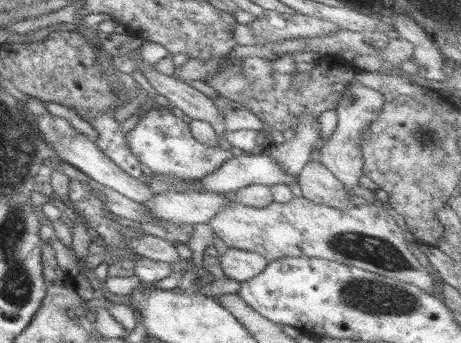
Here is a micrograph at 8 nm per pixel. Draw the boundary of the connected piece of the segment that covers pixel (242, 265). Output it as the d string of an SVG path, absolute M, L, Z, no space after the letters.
M234 248L226 249L218 258L224 275L240 283L262 273L269 263L259 253Z

